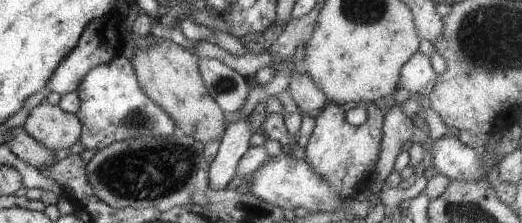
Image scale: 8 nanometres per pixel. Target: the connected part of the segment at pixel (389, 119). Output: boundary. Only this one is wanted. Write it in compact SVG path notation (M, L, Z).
M395 105L386 111L382 123L383 141L374 172L376 180L384 184L391 171L401 147L413 137L413 121L401 111L400 105Z

